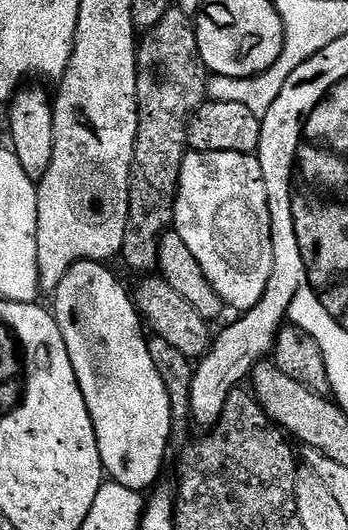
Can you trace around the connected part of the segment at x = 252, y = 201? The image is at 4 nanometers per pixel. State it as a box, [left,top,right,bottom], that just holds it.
[172,151,274,314]

